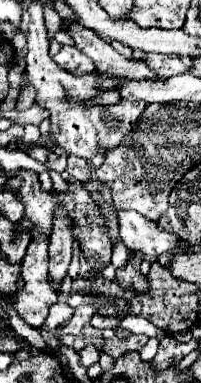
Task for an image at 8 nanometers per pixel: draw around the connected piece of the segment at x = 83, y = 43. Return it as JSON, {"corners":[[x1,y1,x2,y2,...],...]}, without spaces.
{"corners":[[73,23,67,33,75,39,75,45,79,51,83,51,87,57,91,57,97,65,97,71,101,75,111,75,111,77,123,77,131,81,143,81,143,79,157,79,153,69,145,65,143,61,127,59,121,53,117,53,103,37,93,33,91,29,85,29,77,23]]}

